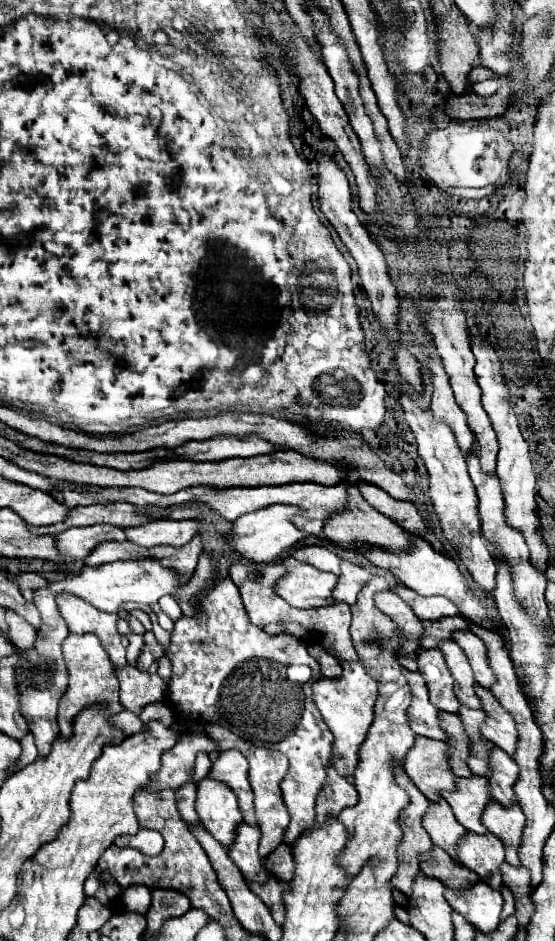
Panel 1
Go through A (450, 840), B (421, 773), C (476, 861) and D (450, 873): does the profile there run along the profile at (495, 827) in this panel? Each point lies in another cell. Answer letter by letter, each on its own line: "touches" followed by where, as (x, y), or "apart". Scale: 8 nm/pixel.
A: apart
B: apart
C: touches (501, 842)
D: apart

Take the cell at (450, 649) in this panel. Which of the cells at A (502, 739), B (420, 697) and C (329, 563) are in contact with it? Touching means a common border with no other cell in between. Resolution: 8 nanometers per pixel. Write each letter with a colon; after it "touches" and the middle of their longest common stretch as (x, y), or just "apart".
A: touches (477, 695)
B: apart
C: apart

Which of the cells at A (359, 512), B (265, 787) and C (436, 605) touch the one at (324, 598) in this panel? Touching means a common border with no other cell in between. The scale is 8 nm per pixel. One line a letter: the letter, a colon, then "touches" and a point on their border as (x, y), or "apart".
A: apart
B: apart
C: apart

